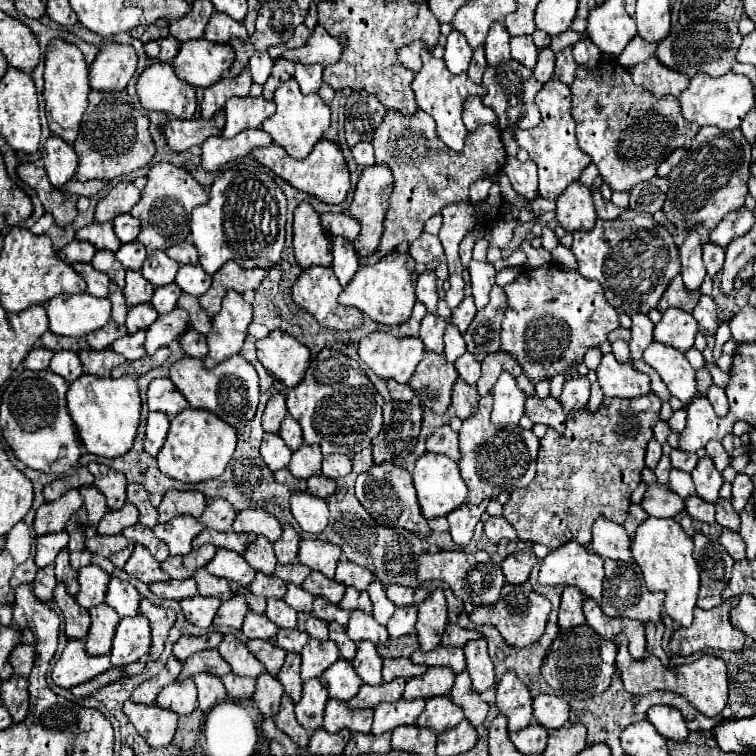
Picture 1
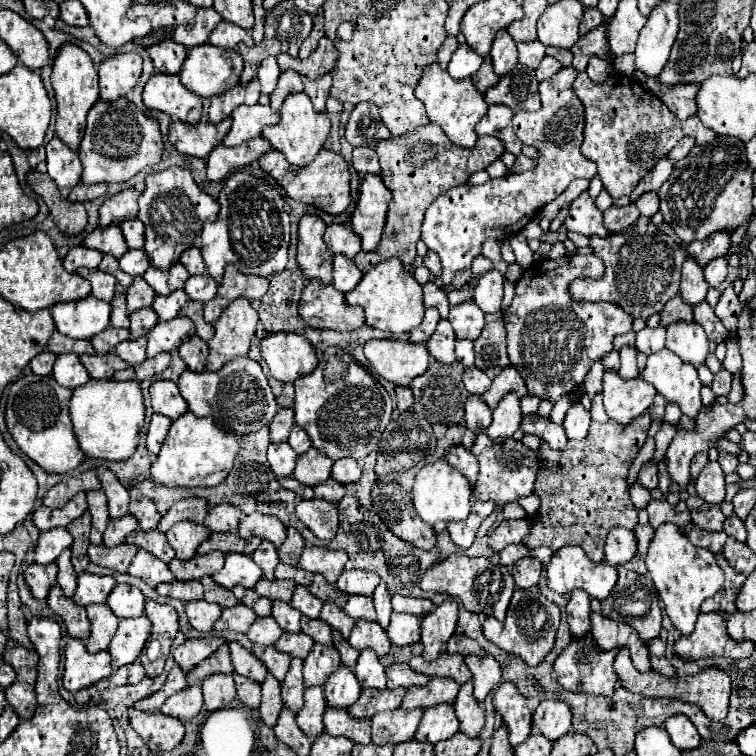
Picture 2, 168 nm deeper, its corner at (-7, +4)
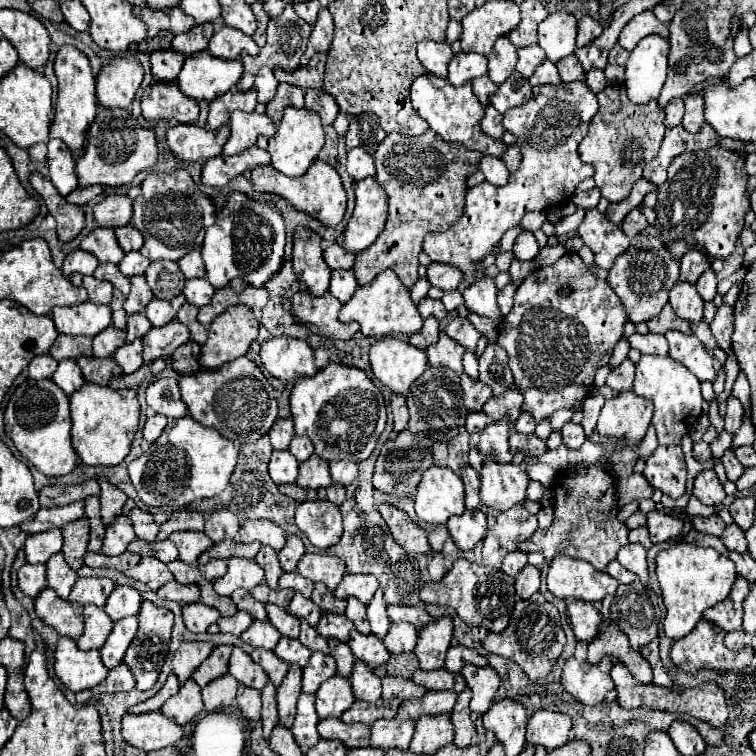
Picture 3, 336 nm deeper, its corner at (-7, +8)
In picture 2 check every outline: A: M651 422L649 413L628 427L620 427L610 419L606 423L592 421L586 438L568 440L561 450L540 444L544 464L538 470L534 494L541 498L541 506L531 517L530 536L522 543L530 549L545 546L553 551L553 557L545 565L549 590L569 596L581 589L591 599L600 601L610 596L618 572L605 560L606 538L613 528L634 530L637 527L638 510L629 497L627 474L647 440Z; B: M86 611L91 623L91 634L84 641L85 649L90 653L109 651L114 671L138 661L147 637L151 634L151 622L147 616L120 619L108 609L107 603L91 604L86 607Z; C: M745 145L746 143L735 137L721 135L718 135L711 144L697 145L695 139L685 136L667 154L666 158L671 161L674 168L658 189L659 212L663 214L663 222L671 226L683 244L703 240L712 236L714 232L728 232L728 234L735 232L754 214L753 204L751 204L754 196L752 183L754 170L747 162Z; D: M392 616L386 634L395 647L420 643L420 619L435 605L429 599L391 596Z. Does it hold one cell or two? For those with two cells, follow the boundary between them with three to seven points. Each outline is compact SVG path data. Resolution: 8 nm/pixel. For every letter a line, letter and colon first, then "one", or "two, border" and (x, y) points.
A: two, border (554, 553), (562, 545), (573, 544), (578, 545), (592, 561), (604, 561)
B: two, border (119, 618), (116, 630), (108, 644), (108, 650)
C: two, border (696, 145), (685, 155), (674, 165)
D: two, border (392, 613), (412, 614), (420, 618)

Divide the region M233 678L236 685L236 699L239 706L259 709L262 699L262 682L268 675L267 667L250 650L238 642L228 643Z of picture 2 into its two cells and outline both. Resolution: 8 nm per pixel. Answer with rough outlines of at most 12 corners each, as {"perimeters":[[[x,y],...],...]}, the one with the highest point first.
{"perimeters":[[[238,642],[228,643],[234,673],[262,684],[267,667]],[[233,674],[239,706],[259,709],[262,684]]]}

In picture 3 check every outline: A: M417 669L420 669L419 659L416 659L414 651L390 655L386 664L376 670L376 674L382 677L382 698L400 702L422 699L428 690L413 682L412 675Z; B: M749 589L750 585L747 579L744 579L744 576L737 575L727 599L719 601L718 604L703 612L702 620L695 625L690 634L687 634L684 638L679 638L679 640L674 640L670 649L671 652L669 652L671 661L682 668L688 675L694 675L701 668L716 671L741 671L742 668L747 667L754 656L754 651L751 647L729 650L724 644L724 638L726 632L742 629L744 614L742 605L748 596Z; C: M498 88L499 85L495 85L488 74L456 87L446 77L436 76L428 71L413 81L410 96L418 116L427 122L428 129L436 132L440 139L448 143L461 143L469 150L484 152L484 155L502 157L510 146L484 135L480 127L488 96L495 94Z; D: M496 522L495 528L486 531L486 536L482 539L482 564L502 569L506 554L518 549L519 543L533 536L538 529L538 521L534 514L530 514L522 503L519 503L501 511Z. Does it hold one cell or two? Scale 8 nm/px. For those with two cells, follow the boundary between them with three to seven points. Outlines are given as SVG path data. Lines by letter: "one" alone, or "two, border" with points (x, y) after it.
A: two, border (381, 676), (385, 674), (402, 675), (411, 679)
B: two, border (702, 619), (710, 620), (725, 633)
C: two, border (472, 81), (472, 92), (484, 106)
D: one

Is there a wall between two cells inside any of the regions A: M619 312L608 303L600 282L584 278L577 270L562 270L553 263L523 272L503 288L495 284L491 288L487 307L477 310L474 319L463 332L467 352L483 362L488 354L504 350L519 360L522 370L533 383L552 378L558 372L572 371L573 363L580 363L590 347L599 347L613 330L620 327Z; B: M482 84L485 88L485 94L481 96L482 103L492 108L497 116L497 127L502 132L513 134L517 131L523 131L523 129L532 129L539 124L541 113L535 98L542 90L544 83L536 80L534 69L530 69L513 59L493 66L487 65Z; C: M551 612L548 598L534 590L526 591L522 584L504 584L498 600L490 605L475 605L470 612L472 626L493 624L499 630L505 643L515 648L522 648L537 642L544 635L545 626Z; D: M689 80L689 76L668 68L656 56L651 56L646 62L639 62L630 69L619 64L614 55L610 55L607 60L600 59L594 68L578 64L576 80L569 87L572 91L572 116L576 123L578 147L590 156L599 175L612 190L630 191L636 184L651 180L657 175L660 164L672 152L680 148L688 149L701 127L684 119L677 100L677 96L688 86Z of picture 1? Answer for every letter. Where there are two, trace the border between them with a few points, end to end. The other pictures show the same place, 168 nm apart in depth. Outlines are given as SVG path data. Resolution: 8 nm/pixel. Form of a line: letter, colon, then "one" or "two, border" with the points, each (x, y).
A: two, border (504, 288), (506, 306), (499, 331), (499, 347), (501, 349)
B: one
C: one
D: two, border (629, 69), (629, 74), (637, 84), (643, 85), (657, 96), (670, 94), (676, 97)

